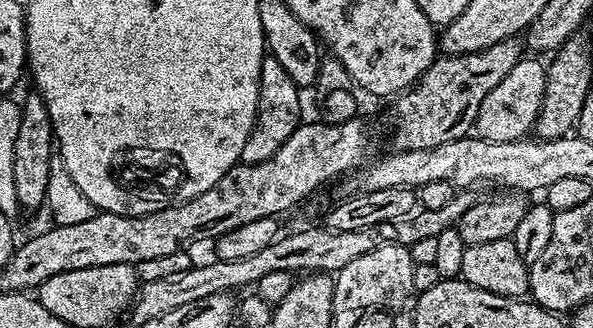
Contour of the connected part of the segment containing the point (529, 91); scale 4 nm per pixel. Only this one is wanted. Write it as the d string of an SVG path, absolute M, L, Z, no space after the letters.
M520 58L519 63L513 65L513 69L509 69L509 73L505 73L505 78L502 79L501 85L494 87L489 92L489 97L485 97L485 101L481 101L481 109L477 113L473 128L474 134L478 138L485 141L513 141L514 139L524 138L534 128L545 97L545 81L547 80L546 66L542 62L539 64L535 59L538 58Z

